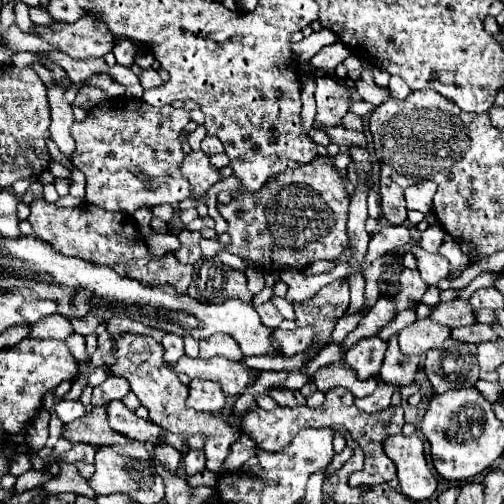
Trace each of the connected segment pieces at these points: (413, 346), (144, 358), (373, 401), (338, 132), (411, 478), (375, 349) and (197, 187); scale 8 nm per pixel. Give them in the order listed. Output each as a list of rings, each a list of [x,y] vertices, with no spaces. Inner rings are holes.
[[[418,320],[410,326],[406,326],[400,334],[400,348],[404,354],[414,356],[414,354],[424,354],[432,348],[440,348],[448,338],[450,338],[450,328],[440,326],[432,320]]]
[[[120,334],[114,336],[114,358],[116,364],[110,366],[110,372],[114,376],[122,376],[130,382],[132,392],[140,398],[142,406],[148,408],[150,412],[150,420],[158,426],[162,426],[164,430],[176,432],[176,434],[184,434],[184,436],[194,436],[194,434],[204,434],[206,442],[204,442],[204,452],[206,452],[206,468],[210,472],[218,472],[218,468],[224,464],[230,446],[240,438],[240,428],[232,426],[230,422],[226,422],[222,416],[214,416],[214,414],[200,414],[192,408],[186,406],[186,398],[188,398],[188,388],[178,380],[178,376],[174,372],[170,372],[164,364],[164,348],[160,342],[156,342],[152,336],[136,336],[136,334]]]
[[[378,376],[378,386],[376,386],[374,394],[372,394],[372,396],[355,398],[354,404],[356,404],[360,410],[364,410],[364,412],[378,412],[378,410],[390,406],[390,398],[392,398],[392,392],[394,392],[396,388],[398,388],[396,384],[386,384],[386,382]]]
[[[312,124],[314,128],[322,130],[332,144],[338,144],[338,146],[352,146],[352,144],[358,144],[358,146],[366,146],[366,136],[362,132],[356,132],[356,130],[350,130],[350,128],[342,128],[342,126],[336,126],[332,130],[328,128],[320,128],[320,124]]]
[[[396,434],[384,440],[384,452],[396,464],[400,492],[416,502],[430,500],[436,492],[436,478],[428,470],[422,440],[412,434]]]
[[[370,336],[350,346],[344,360],[350,364],[350,368],[360,380],[368,380],[380,374],[384,352],[386,352],[386,342],[380,336]]]
[[[192,150],[190,154],[184,156],[182,162],[182,174],[188,178],[192,186],[192,198],[202,198],[216,182],[222,180],[220,170],[210,164],[210,158],[202,150]]]

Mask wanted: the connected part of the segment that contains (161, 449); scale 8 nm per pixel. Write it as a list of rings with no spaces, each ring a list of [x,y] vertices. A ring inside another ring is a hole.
[[[164,444],[164,446],[156,446],[156,448],[154,448],[154,458],[156,458],[156,462],[162,464],[166,470],[176,472],[178,466],[180,466],[182,454],[180,454],[176,448]]]

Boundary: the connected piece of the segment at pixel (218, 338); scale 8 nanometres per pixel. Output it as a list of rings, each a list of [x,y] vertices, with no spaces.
[[[214,334],[206,340],[200,340],[200,358],[212,358],[212,356],[224,356],[232,362],[242,360],[236,342],[228,338],[228,334]]]

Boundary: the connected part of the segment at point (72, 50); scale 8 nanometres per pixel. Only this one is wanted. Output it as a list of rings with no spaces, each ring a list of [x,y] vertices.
[[[82,16],[72,24],[52,22],[50,26],[34,26],[34,32],[74,60],[102,58],[114,46],[110,30],[90,16]]]

